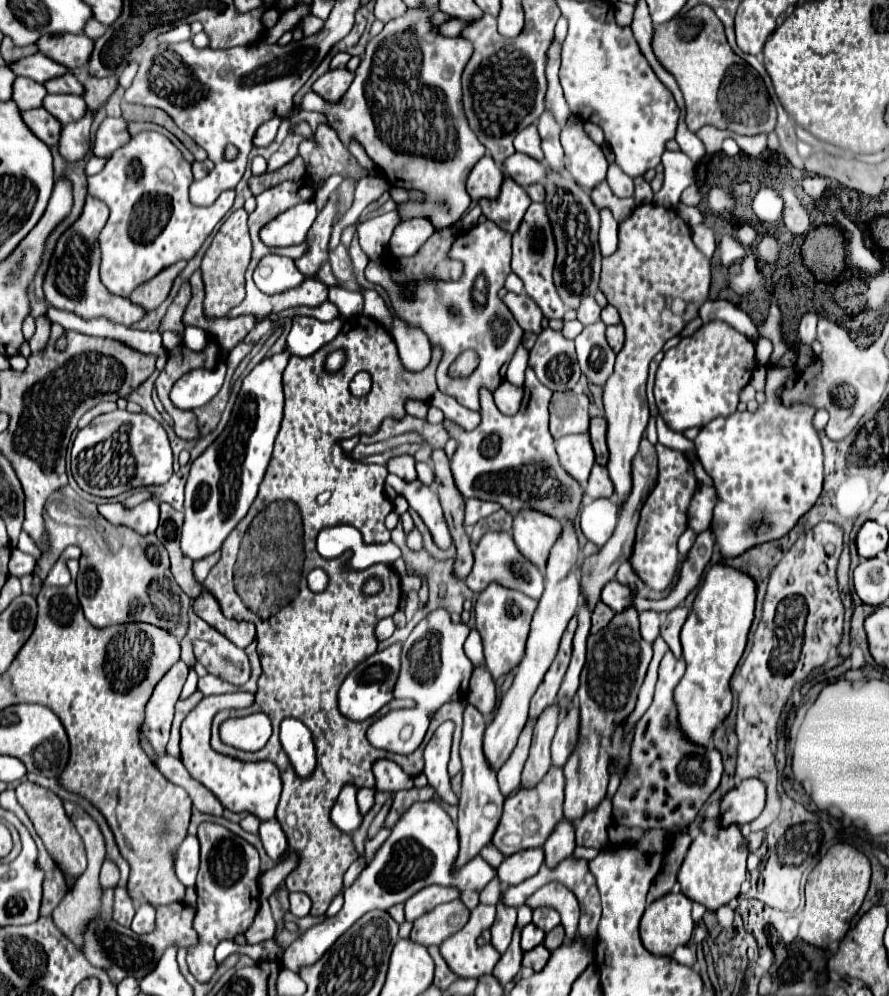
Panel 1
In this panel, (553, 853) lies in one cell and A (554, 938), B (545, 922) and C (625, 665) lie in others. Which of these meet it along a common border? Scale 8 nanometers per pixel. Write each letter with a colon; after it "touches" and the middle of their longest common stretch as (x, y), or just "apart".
A: apart
B: apart
C: touches (568, 821)

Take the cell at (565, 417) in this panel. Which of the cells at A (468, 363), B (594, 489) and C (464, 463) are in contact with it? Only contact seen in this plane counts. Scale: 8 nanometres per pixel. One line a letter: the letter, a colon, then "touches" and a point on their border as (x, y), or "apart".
A: apart
B: apart
C: touches (548, 417)

